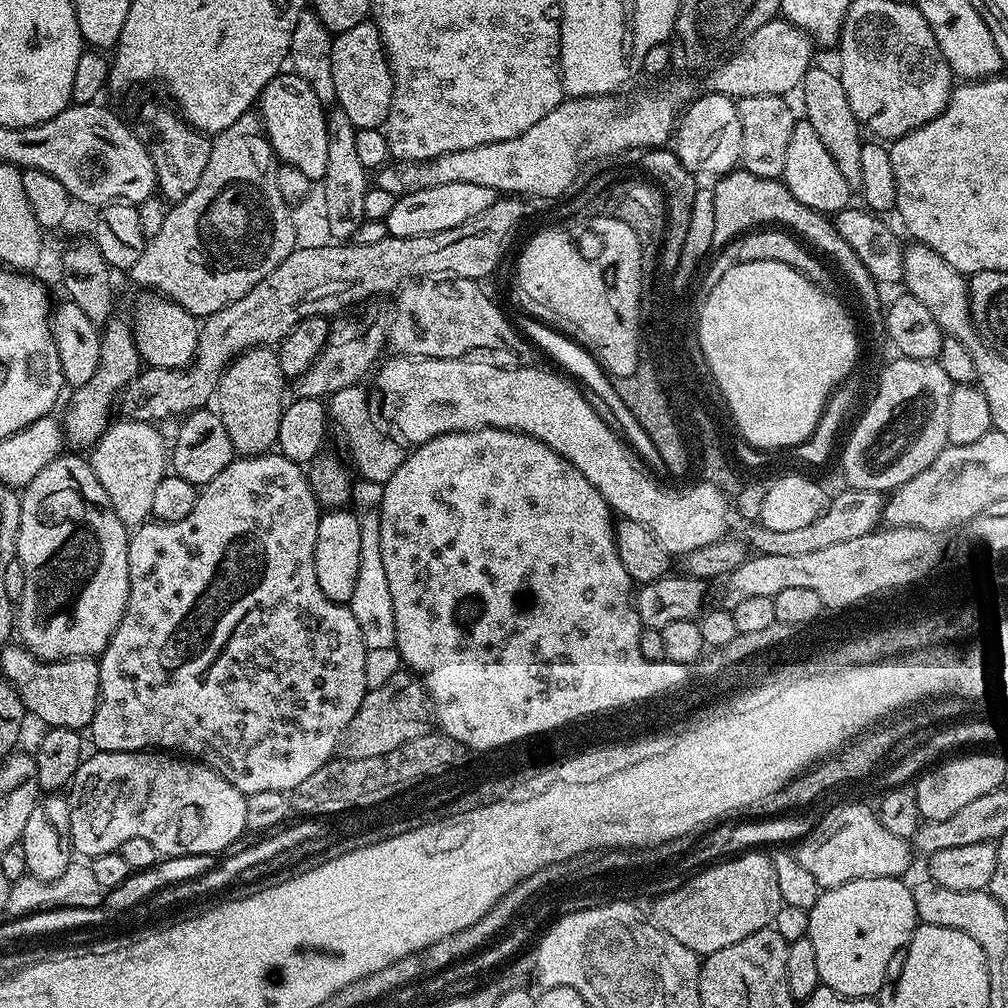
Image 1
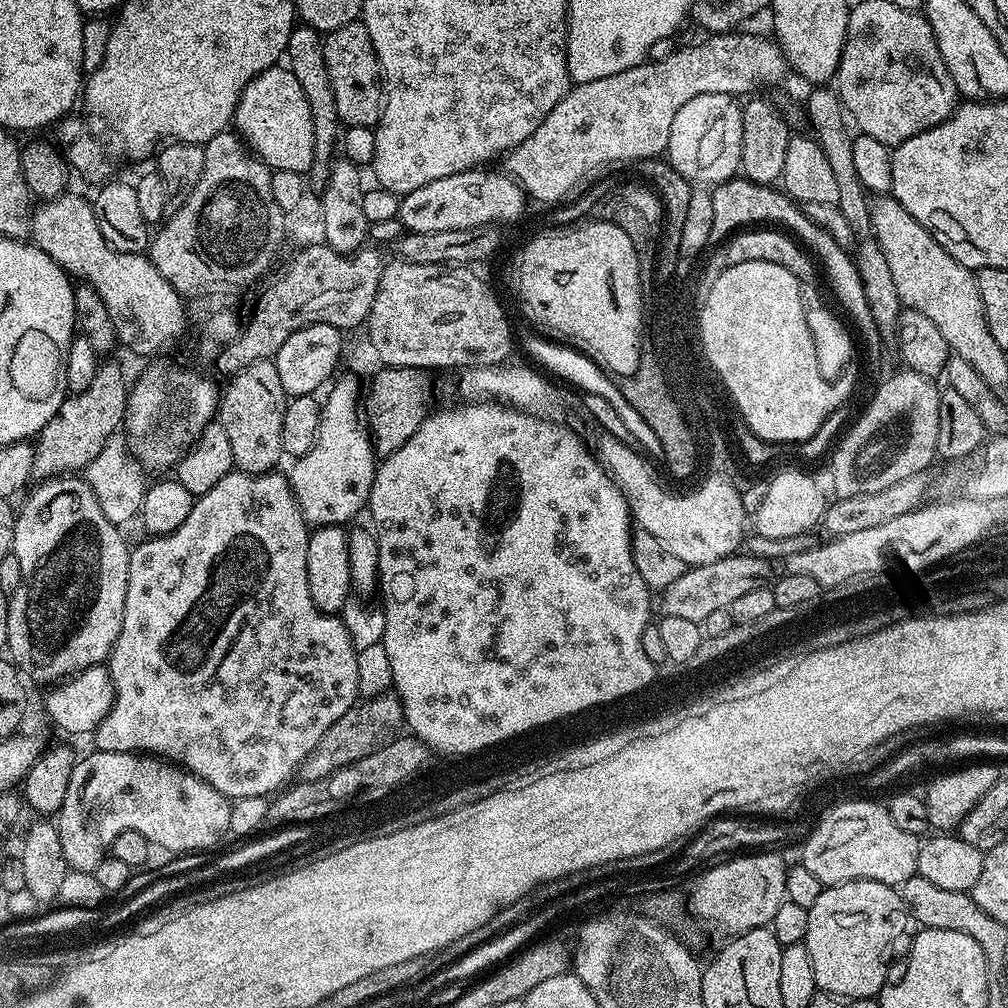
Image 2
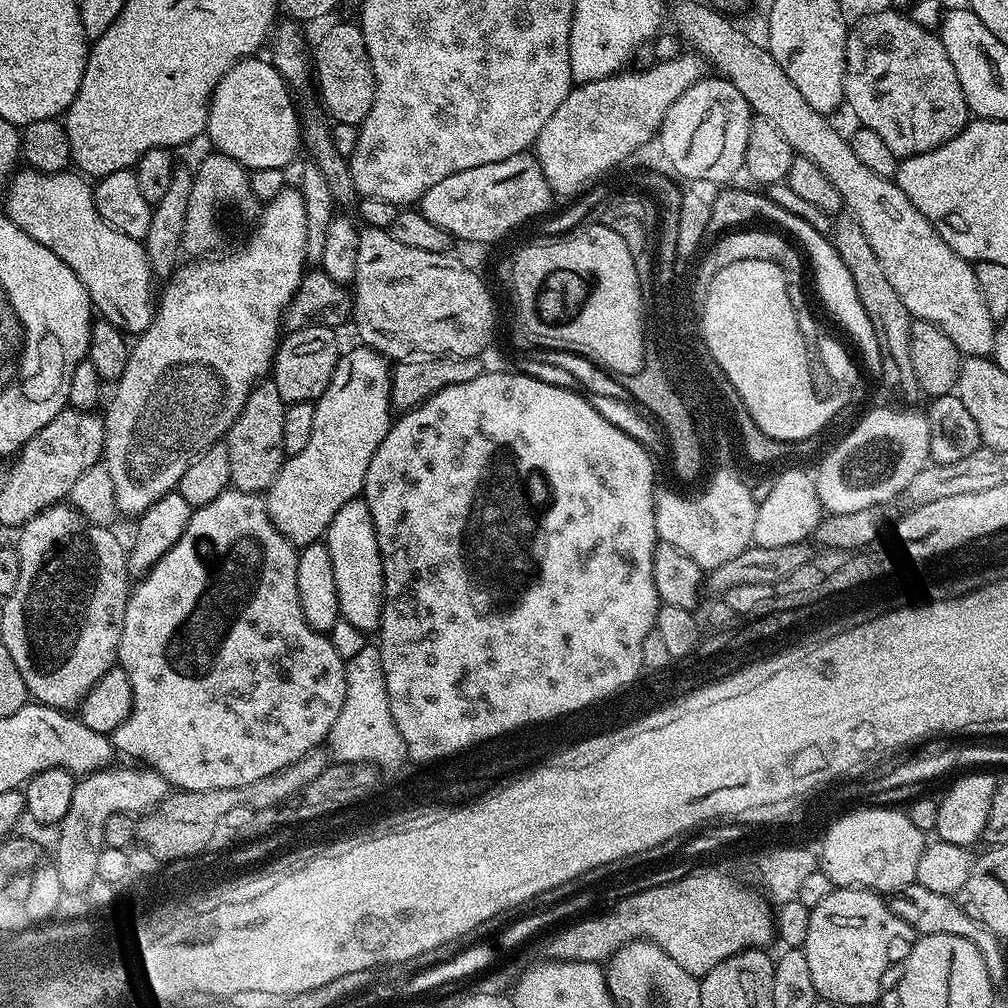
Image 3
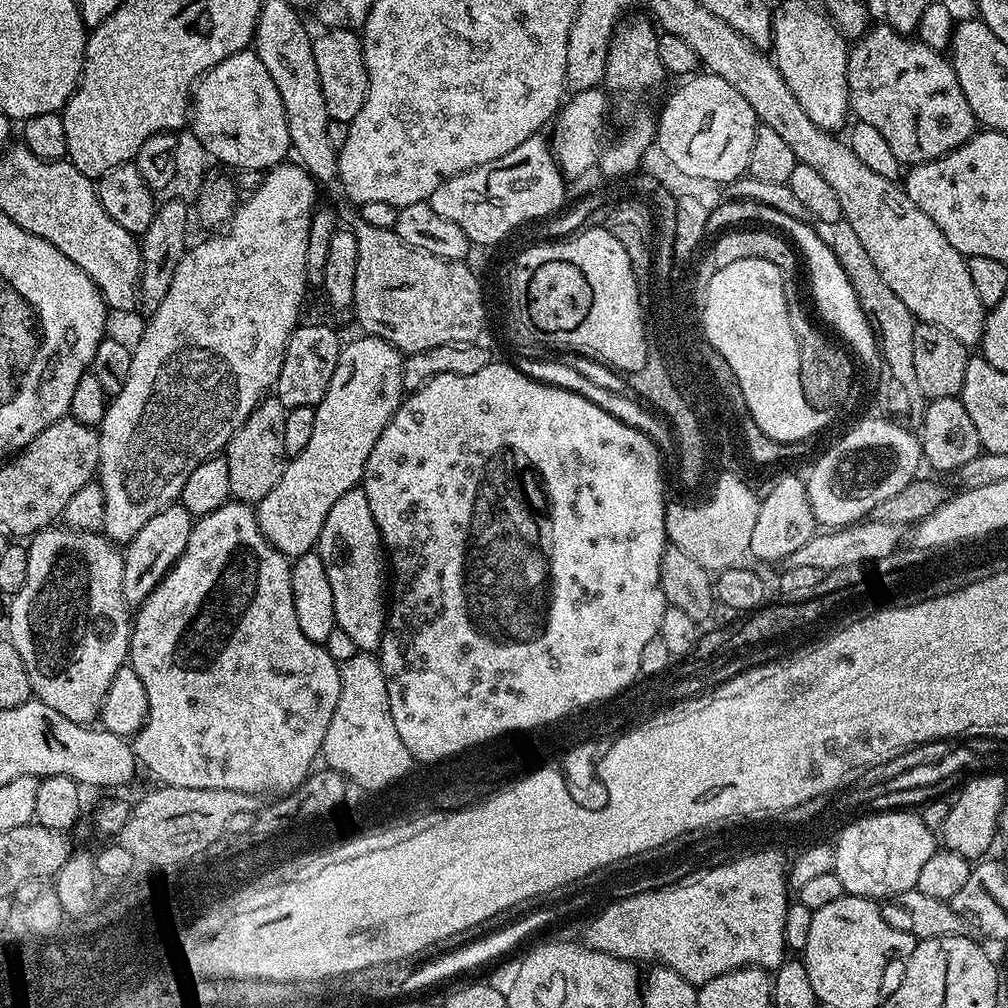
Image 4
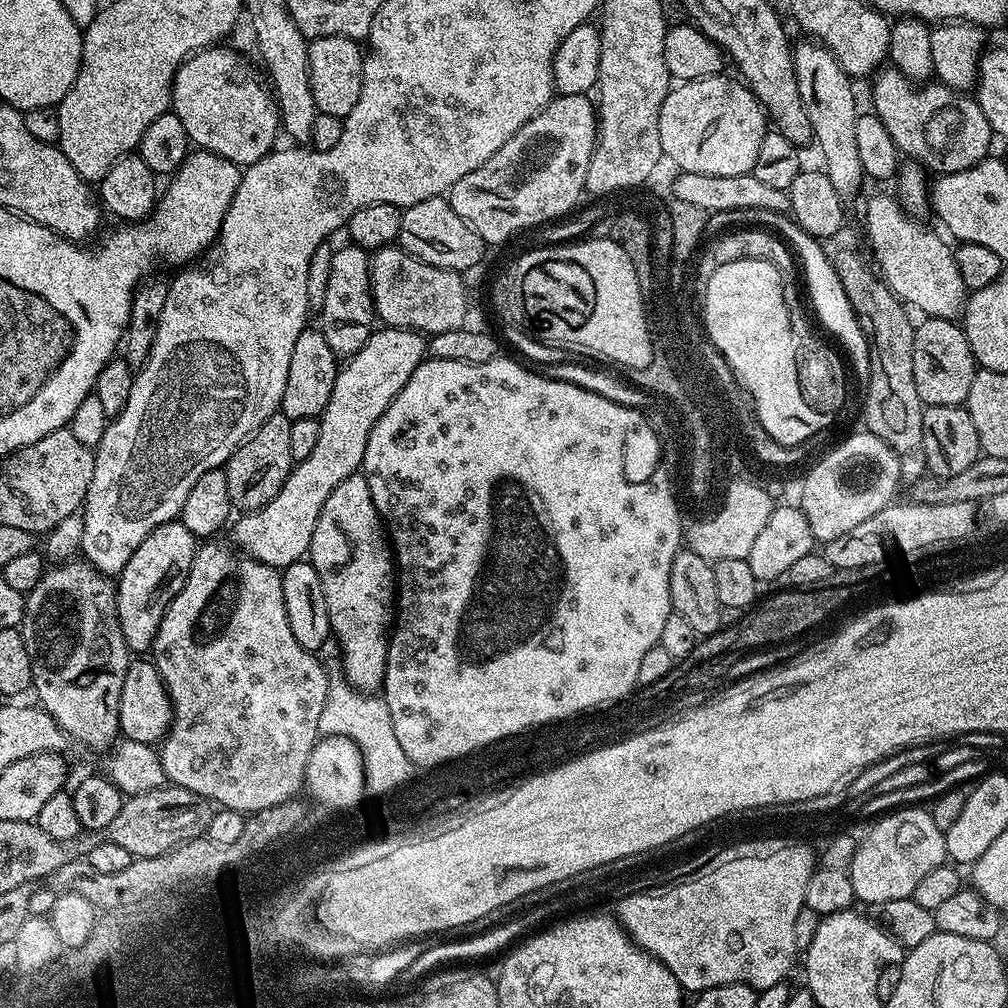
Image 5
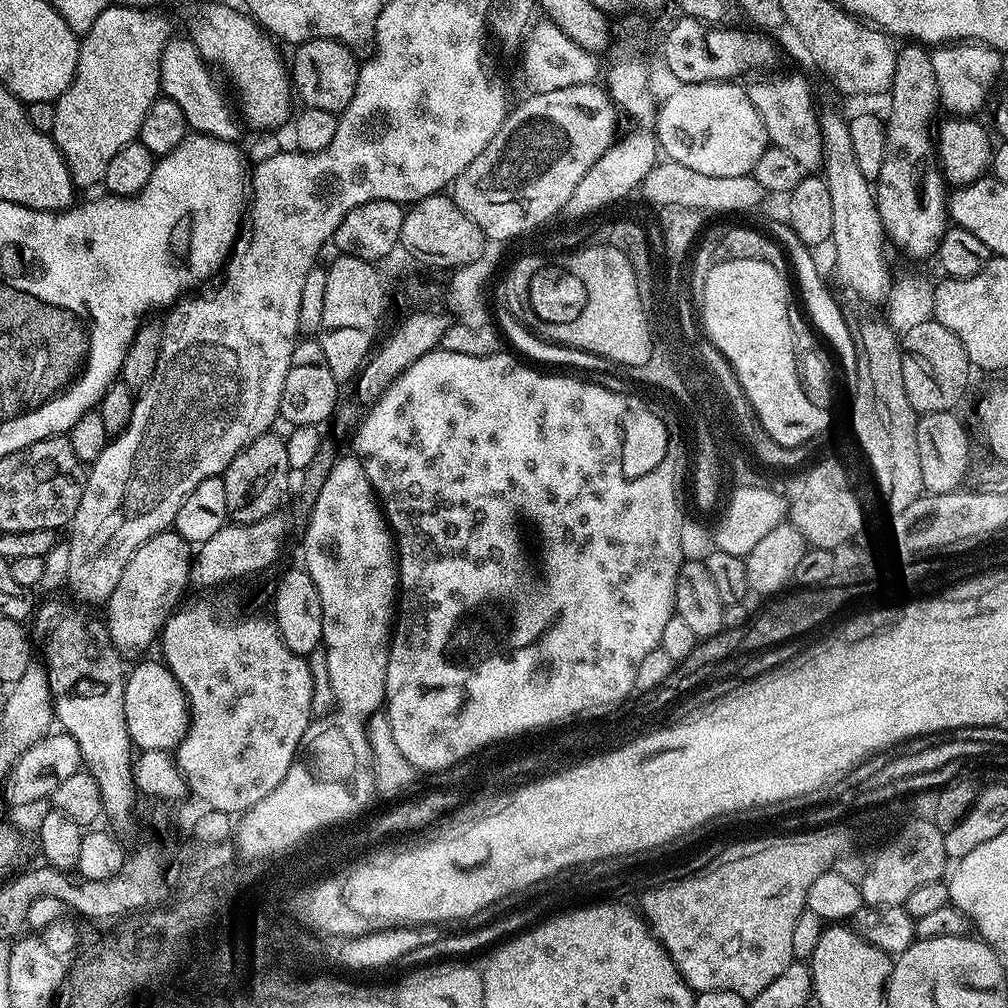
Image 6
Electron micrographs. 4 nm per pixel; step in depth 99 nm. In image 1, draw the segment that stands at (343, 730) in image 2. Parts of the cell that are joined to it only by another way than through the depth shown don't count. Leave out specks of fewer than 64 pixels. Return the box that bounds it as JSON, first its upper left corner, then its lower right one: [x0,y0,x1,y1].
[339,670,433,760]

